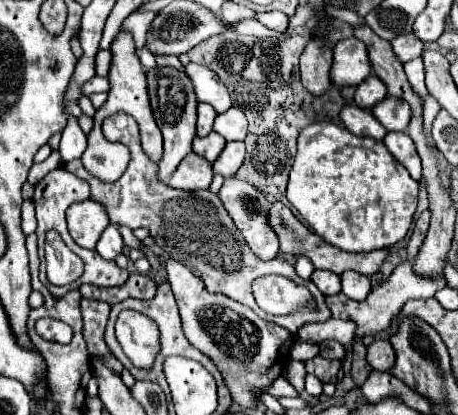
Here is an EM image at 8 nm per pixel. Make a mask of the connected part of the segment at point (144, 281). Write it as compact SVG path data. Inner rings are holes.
M133 273L127 279L125 285L119 285L115 289L99 289L99 287L93 287L93 285L81 285L79 293L85 299L99 299L99 301L105 301L105 303L109 303L113 307L115 303L125 301L129 297L145 299L145 301L153 299L153 295L157 293L157 283L149 275Z

